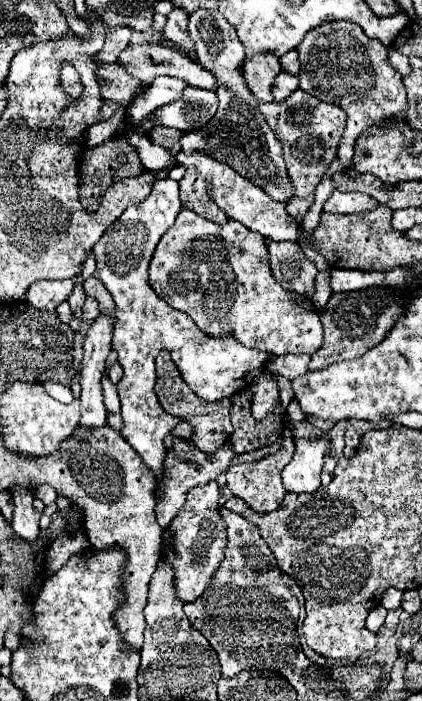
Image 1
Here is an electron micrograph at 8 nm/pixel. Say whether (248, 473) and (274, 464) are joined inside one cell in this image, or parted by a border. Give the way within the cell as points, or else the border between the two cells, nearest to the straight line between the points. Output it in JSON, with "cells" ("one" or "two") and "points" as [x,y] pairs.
{"cells":"one","points":[[261,472]]}

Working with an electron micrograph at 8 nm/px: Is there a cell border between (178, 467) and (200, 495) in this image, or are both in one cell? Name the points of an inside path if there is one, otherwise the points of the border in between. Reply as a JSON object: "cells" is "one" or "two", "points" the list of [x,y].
{"cells":"two","points":[[164,529],[167,529],[171,520],[183,507],[187,492],[191,488],[202,486],[211,480],[215,481]]}

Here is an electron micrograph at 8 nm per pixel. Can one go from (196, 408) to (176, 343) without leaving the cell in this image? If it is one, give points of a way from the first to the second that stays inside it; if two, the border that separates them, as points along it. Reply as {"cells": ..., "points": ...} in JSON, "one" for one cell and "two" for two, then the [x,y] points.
{"cells":"two","points":[[159,354],[162,351],[169,352],[179,374],[181,374],[181,378],[189,385],[189,388],[209,404],[213,404],[215,401]]}

